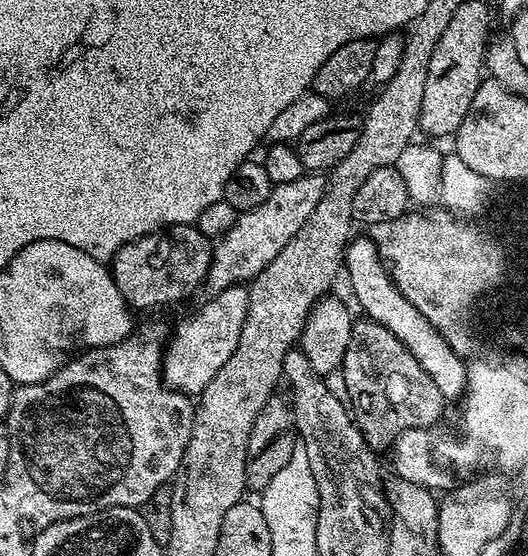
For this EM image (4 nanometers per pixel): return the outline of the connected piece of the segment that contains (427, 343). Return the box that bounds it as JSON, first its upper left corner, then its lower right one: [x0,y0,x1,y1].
[343,237,468,401]

